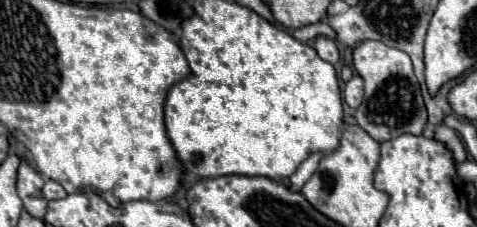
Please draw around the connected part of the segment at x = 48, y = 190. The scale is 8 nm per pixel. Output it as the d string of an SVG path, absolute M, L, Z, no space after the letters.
M47 179L45 185L43 185L43 195L45 195L47 201L53 201L53 199L63 199L67 193L65 193L65 189L57 181Z

